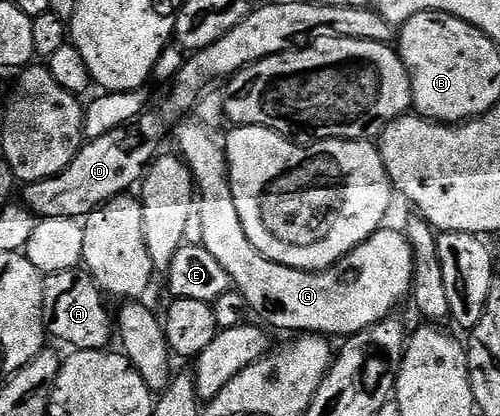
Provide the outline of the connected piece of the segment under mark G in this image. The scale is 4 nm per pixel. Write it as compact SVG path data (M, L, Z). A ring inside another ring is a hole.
M183 122L174 133L179 143L177 149L191 176L195 179L197 189L197 224L203 227L201 247L209 250L217 262L221 262L225 274L229 274L234 291L240 292L245 298L248 309L264 320L264 325L272 324L275 328L284 328L291 334L322 334L327 338L346 338L373 326L377 322L388 319L391 312L404 299L408 299L413 274L413 254L402 231L394 232L390 226L384 226L370 236L361 246L354 248L345 258L338 260L331 268L322 272L303 272L299 268L290 268L272 260L266 260L249 242L249 234L241 226L241 218L237 218L237 202L233 202L233 190L227 174L227 154L222 143L219 144L209 136L208 129L198 122Z

